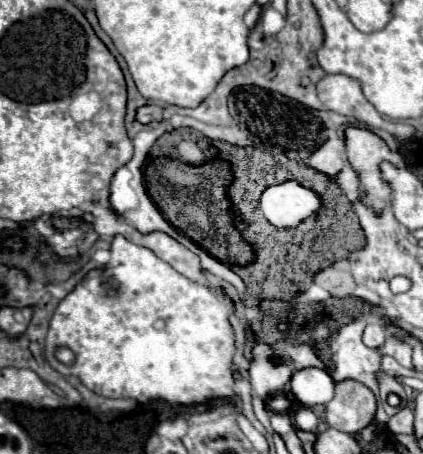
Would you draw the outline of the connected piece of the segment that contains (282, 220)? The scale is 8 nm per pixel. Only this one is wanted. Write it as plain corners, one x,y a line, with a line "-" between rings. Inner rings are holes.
285,181
263,191
259,203
263,215
275,227
297,227
325,207
323,197
299,181

